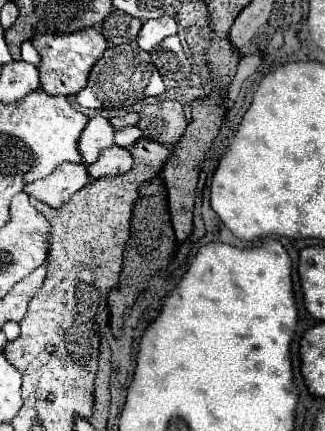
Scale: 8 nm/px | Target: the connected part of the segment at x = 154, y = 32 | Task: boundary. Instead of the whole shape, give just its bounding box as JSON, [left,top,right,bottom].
[138,17,176,51]

